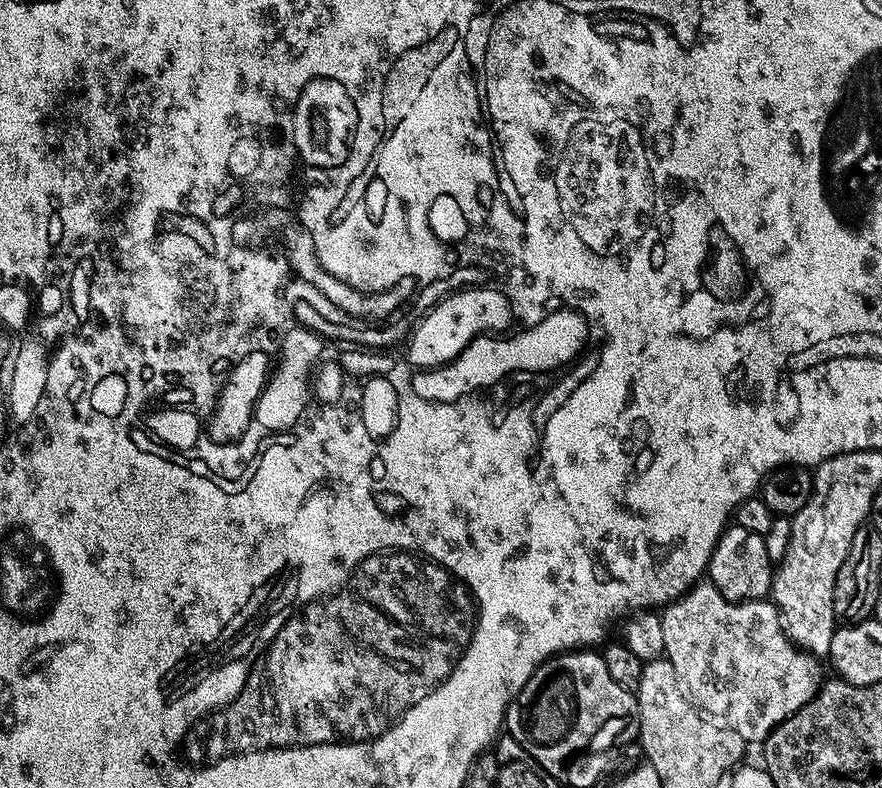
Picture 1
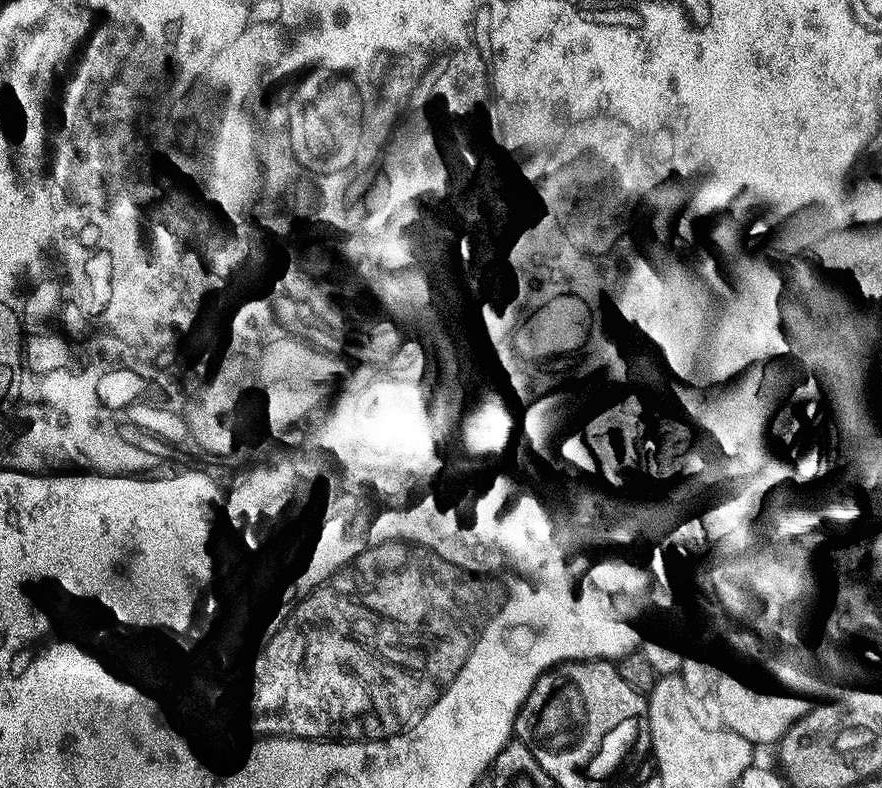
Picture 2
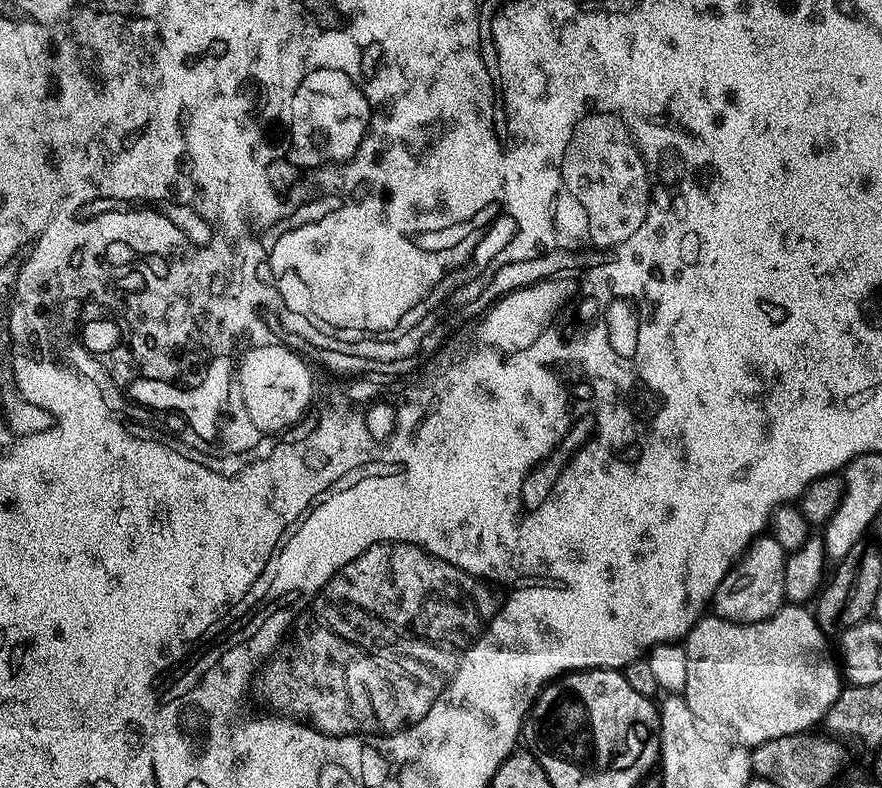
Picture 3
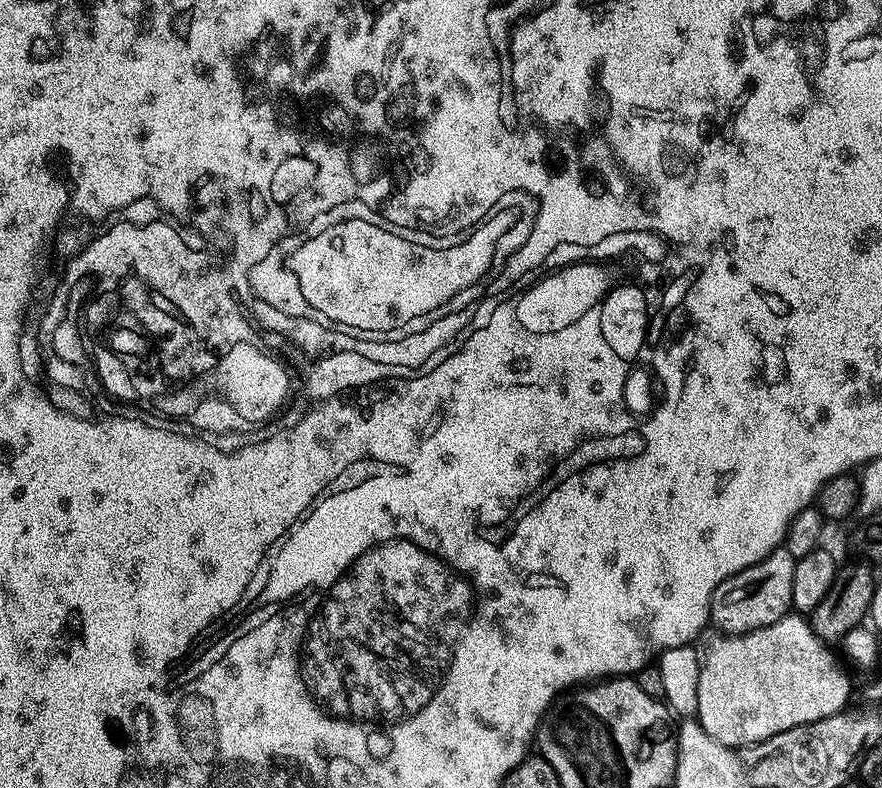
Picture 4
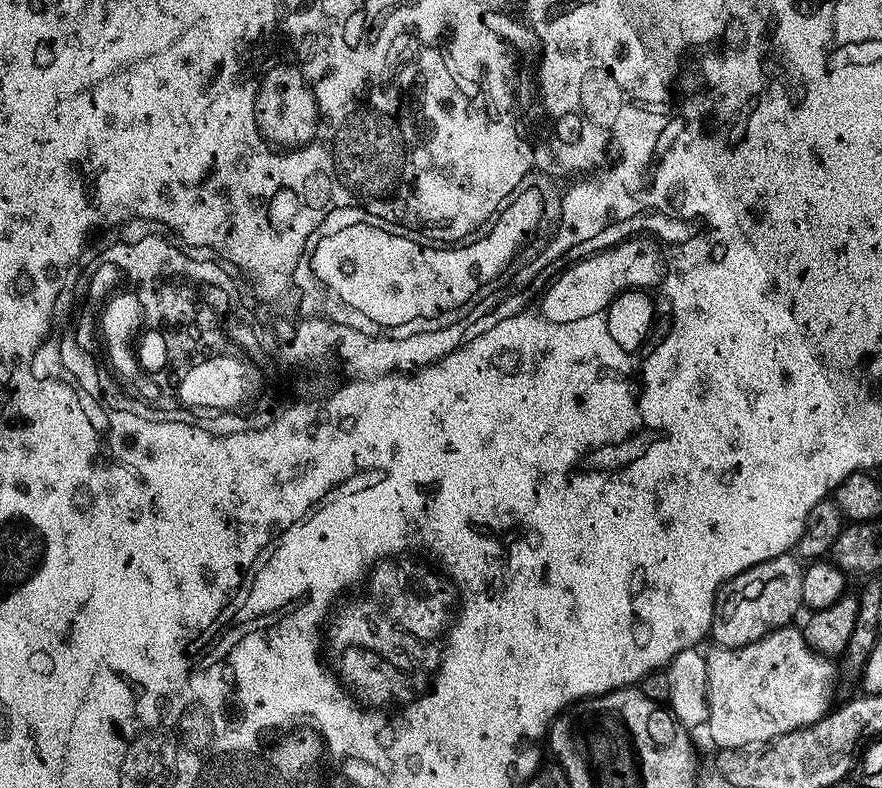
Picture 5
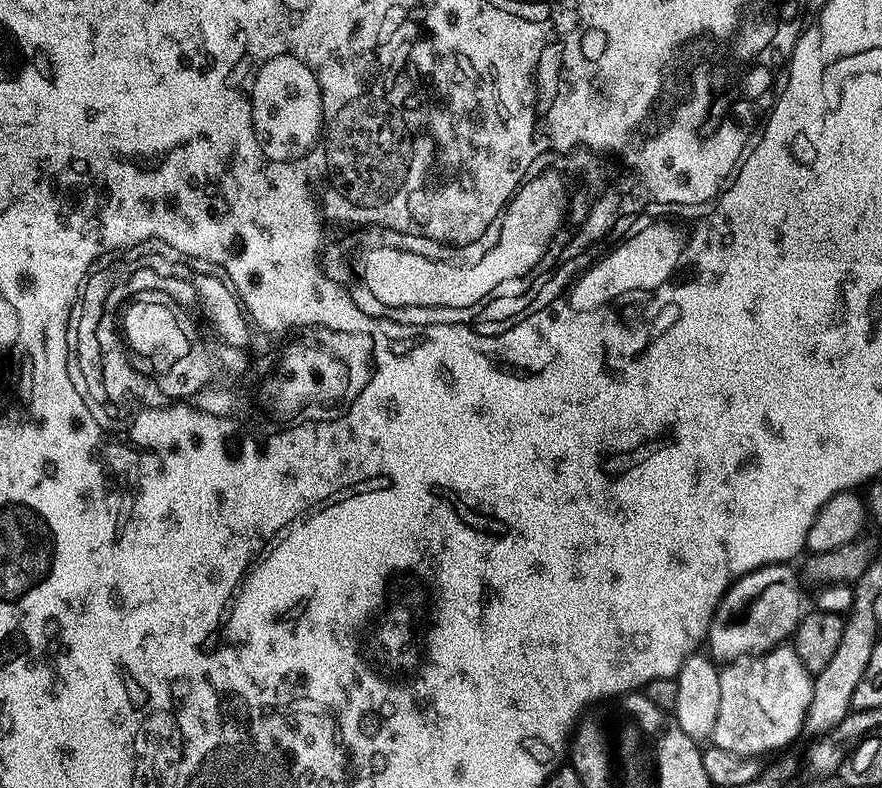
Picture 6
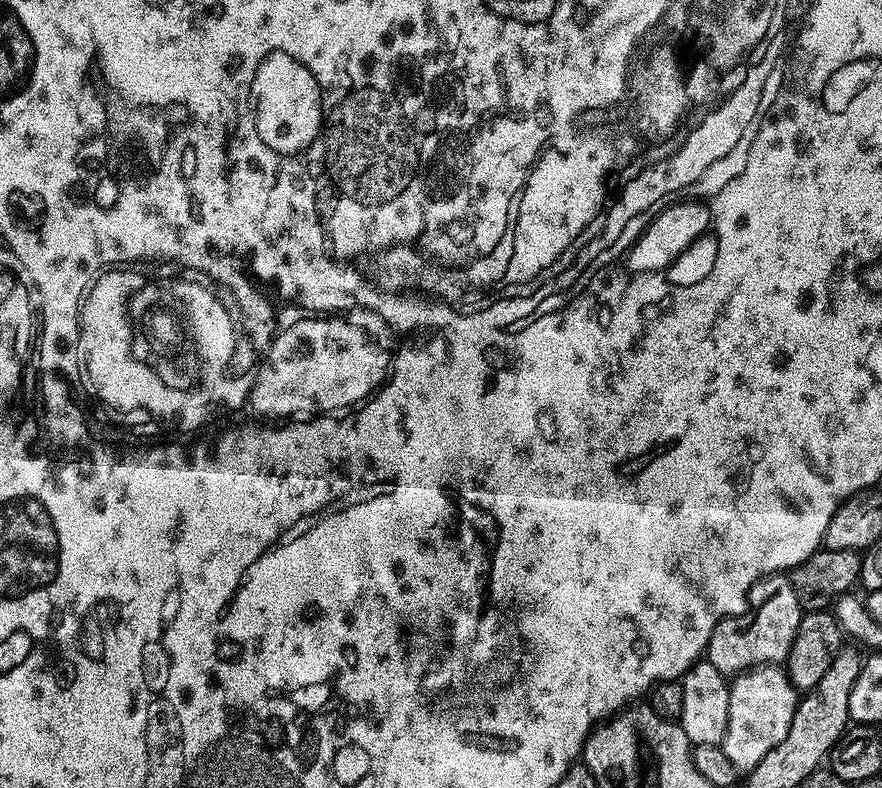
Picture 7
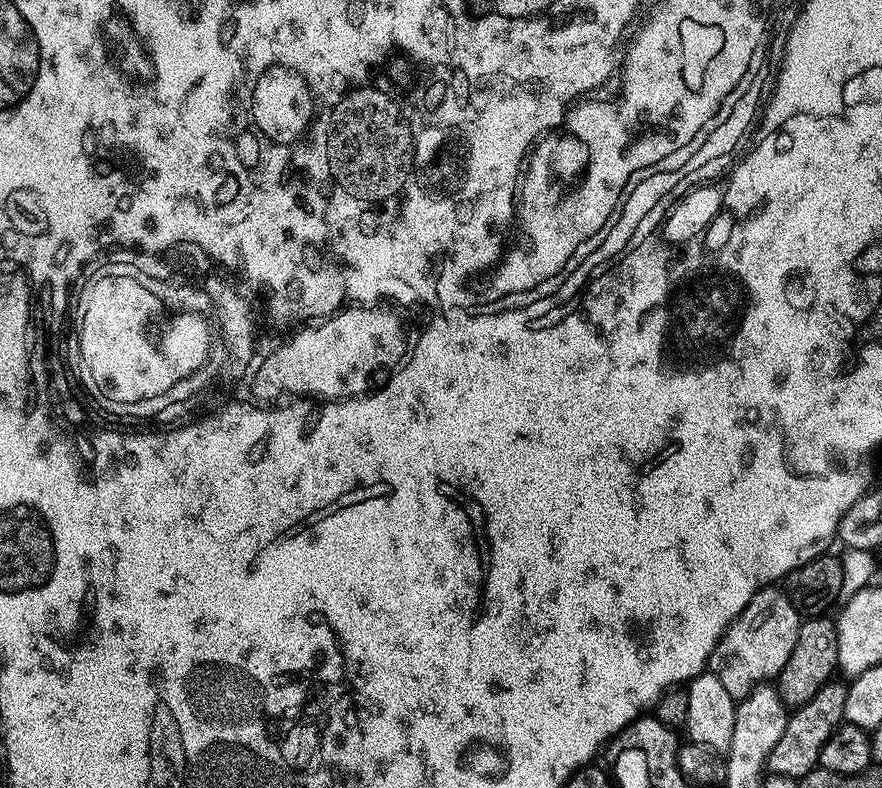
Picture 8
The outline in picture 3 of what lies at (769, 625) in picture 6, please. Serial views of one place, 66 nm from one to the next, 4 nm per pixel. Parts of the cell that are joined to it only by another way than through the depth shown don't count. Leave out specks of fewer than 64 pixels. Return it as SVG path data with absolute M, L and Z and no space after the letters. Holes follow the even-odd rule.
M764 534L753 540L744 555L733 564L716 587L716 594L711 603L715 615L734 624L753 624L770 619L786 604L784 568L787 562L788 556L775 536Z

